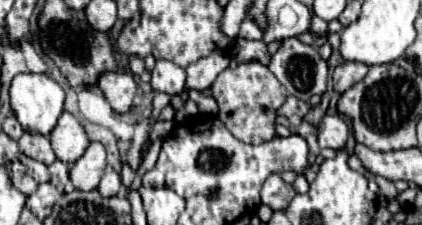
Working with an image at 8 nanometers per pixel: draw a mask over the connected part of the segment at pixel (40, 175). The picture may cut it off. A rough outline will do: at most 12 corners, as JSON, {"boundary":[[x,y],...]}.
{"boundary":[[19,156],[27,166],[29,176],[37,182],[49,182],[49,170],[45,164]]}

